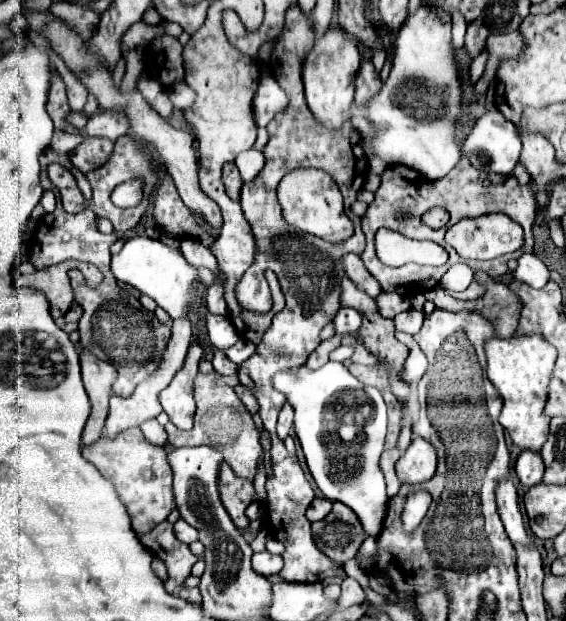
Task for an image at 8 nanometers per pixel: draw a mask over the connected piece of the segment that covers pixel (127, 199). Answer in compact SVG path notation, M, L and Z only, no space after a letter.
M123 182L121 186L117 186L111 194L111 202L115 206L135 206L137 202L141 202L141 182Z

